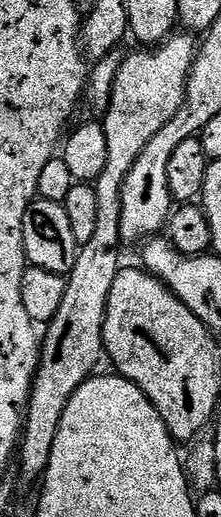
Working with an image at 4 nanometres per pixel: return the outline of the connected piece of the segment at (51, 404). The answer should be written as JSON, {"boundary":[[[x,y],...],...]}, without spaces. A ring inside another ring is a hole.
{"boundary":[[[177,32],[166,38],[160,46],[137,48],[134,54],[126,53],[119,68],[119,76],[115,76],[111,100],[103,119],[107,136],[107,164],[95,183],[99,217],[91,240],[78,249],[75,268],[67,275],[63,304],[59,304],[59,312],[55,312],[43,330],[37,375],[33,377],[19,439],[19,486],[22,491],[31,489],[33,485],[36,487],[44,479],[45,469],[51,460],[51,448],[55,448],[55,436],[59,436],[59,423],[63,420],[63,412],[67,412],[67,404],[71,404],[71,396],[75,396],[81,385],[98,373],[97,365],[101,358],[103,362],[103,324],[107,300],[111,296],[111,284],[115,284],[115,276],[123,269],[123,184],[127,180],[127,172],[135,168],[139,152],[151,144],[155,132],[159,132],[159,128],[163,128],[163,124],[167,124],[167,120],[171,120],[171,116],[175,116],[183,104],[193,59],[199,53],[198,43],[193,43],[188,37],[192,38],[188,33]]]}

